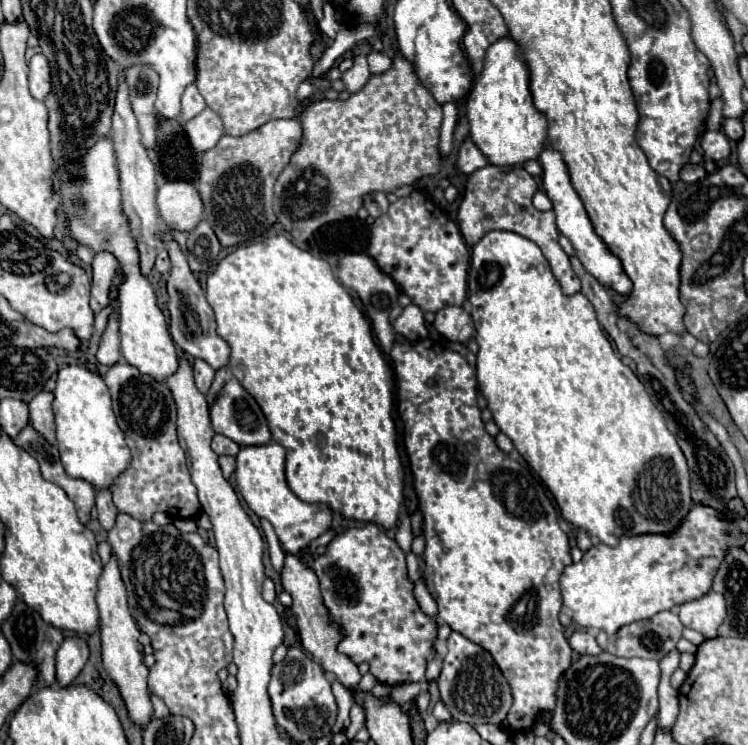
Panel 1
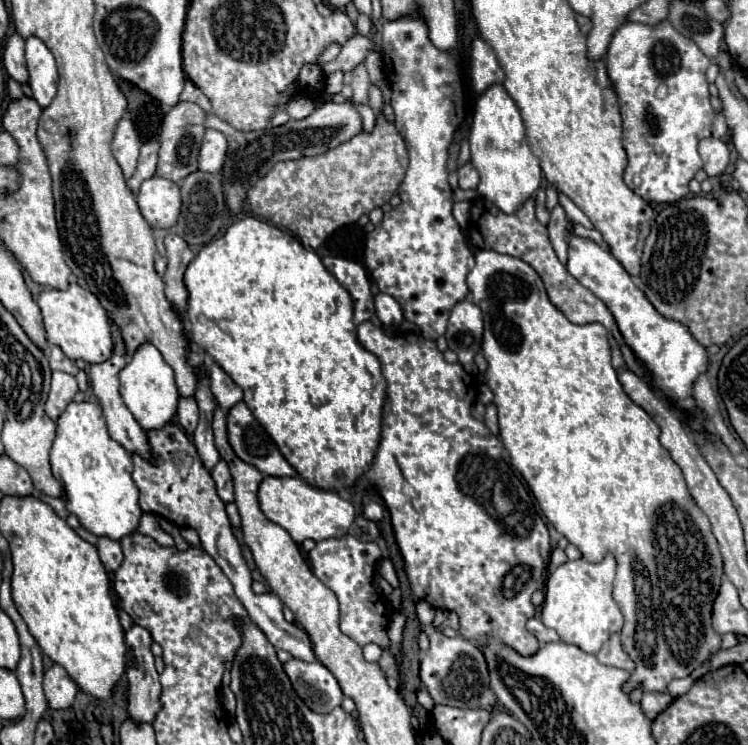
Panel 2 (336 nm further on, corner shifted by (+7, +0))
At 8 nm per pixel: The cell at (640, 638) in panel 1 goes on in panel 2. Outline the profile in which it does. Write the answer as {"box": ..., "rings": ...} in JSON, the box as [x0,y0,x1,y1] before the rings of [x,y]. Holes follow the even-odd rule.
{"box":[597,635,633,671],"rings":[[[619,635],[609,637],[609,641],[601,647],[601,651],[597,653],[599,663],[603,665],[611,665],[611,667],[619,667],[625,671],[633,671],[633,661],[627,657],[627,653],[621,649],[621,641]]]}

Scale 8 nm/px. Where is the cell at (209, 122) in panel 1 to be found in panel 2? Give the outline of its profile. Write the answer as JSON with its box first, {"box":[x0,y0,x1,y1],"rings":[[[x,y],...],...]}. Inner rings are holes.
{"box":[199,129,227,173],"rings":[[[207,129],[205,141],[199,153],[199,169],[209,173],[221,173],[227,155],[227,139],[215,129]]]}

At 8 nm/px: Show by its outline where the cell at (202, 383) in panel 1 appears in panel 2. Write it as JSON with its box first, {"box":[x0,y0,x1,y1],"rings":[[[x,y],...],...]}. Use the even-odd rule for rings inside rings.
{"box":[177,397,199,437],"rings":[[[193,397],[189,399],[179,399],[179,411],[177,411],[177,423],[179,427],[191,437],[195,427],[197,427],[197,421],[199,421],[199,409],[197,409],[197,403]]]}

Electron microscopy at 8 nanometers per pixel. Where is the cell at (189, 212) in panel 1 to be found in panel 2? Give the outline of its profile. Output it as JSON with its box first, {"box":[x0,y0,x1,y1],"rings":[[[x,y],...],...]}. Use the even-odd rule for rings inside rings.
{"box":[137,175,181,229],"rings":[[[155,175],[141,183],[141,189],[137,193],[137,205],[143,219],[151,227],[169,229],[177,223],[181,211],[179,185]]]}

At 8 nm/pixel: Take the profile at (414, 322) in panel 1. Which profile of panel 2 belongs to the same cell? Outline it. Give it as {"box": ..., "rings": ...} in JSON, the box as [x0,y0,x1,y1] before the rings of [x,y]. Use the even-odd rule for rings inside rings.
{"box":[375,293,403,325],"rings":[[[385,293],[375,295],[375,313],[383,325],[399,325],[403,321],[401,307],[397,301]]]}

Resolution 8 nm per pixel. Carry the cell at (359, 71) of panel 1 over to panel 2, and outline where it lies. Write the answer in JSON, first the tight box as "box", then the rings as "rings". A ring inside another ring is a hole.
{"box":[325,33,373,75],"rings":[[[355,33],[355,35],[343,45],[339,57],[337,57],[335,61],[331,61],[329,65],[325,65],[325,73],[331,75],[333,71],[343,71],[343,73],[353,71],[355,65],[359,65],[359,63],[365,61],[365,57],[367,57],[367,53],[369,53],[371,49],[373,49],[371,39],[365,37],[365,35]]]}

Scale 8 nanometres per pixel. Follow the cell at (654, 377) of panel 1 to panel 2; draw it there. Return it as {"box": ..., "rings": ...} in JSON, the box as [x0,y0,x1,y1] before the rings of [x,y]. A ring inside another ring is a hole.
{"box":[547,205,569,261],"rings":[[[555,205],[555,209],[551,211],[551,221],[547,225],[549,229],[549,239],[551,245],[559,257],[559,261],[567,261],[567,229],[569,229],[569,219],[567,213],[561,205]]]}

